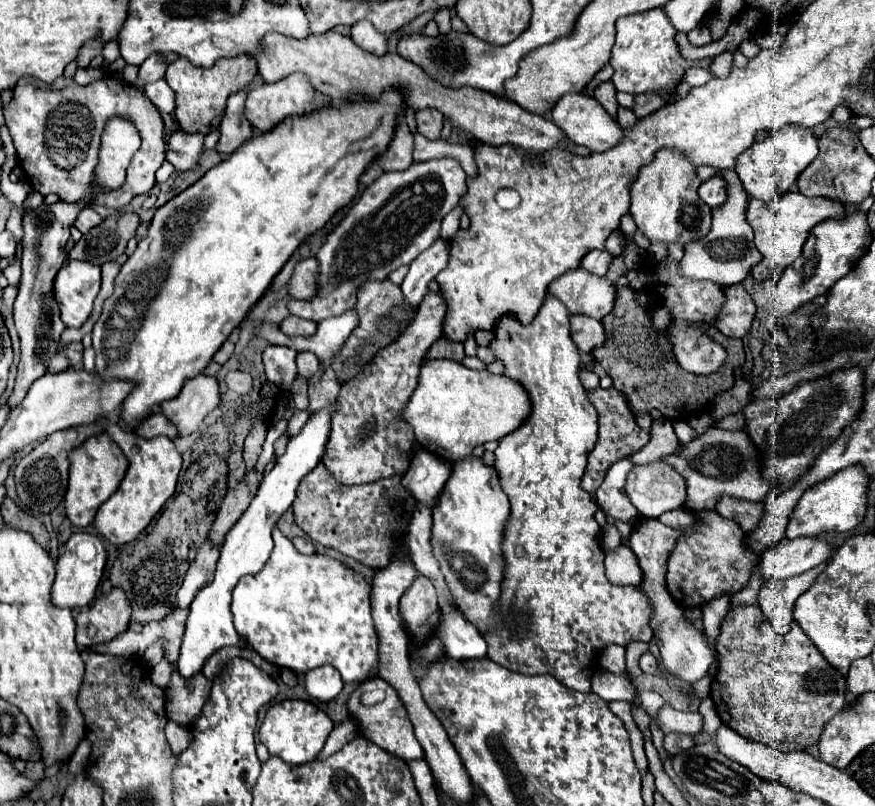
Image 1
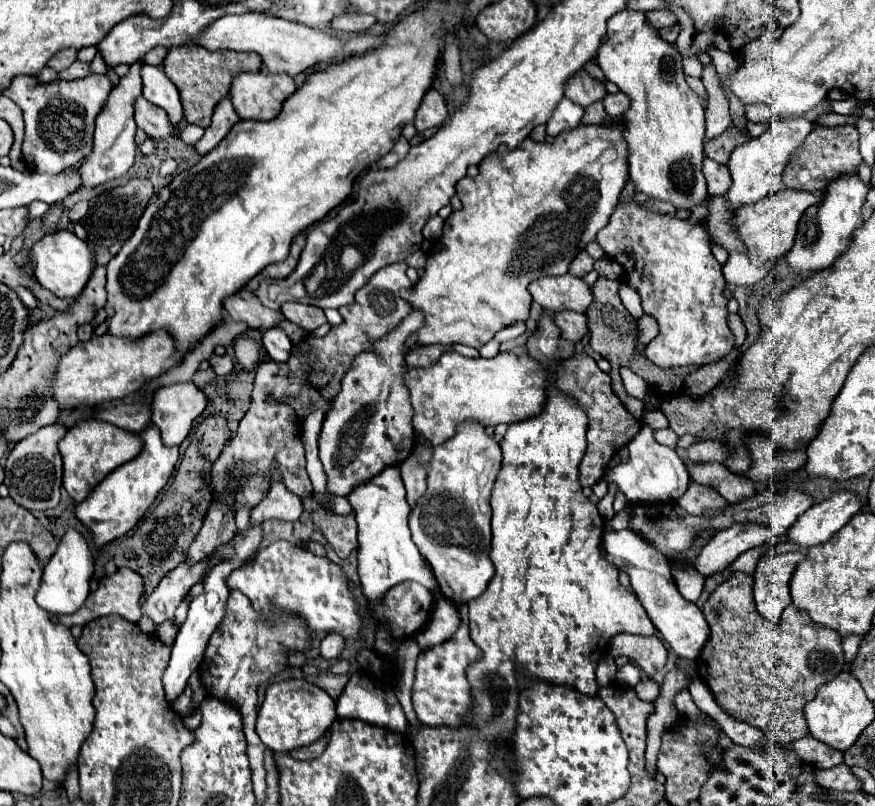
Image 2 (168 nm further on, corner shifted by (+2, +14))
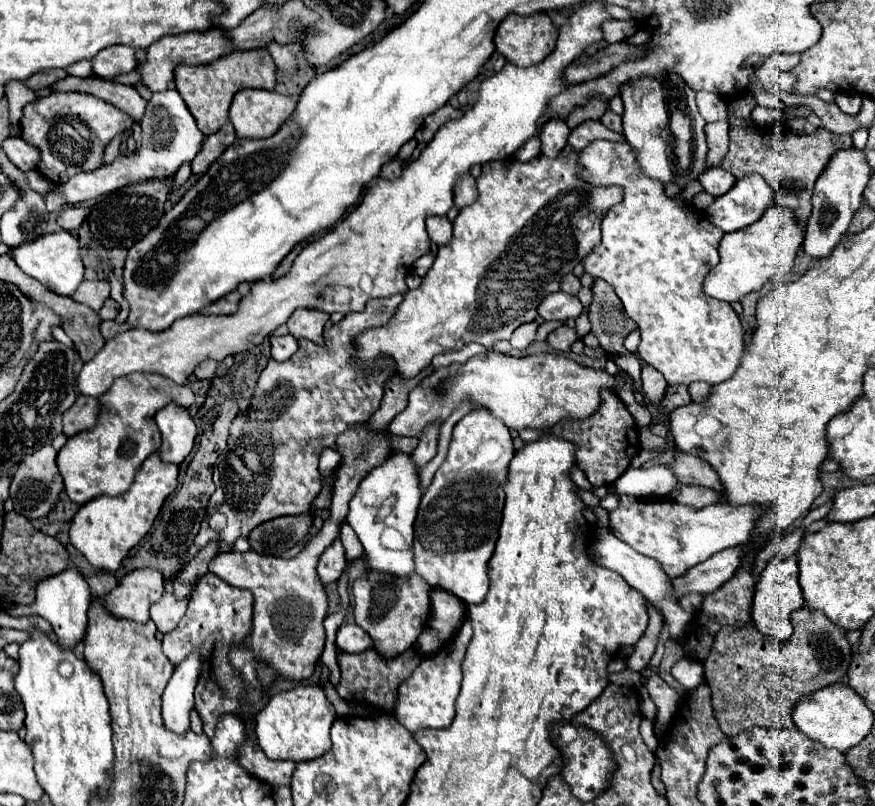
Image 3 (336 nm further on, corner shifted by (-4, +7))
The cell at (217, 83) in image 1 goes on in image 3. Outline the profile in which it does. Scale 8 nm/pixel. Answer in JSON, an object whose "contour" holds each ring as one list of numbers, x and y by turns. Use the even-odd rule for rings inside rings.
{"contour":[[249,50,249,52,233,52,213,60,205,66,179,66,175,68,175,86,185,100,189,112,197,120,199,130,205,136,215,134,229,120,229,106,233,96,243,88,263,88,273,90,277,84,277,68,271,60,271,54,265,50]]}

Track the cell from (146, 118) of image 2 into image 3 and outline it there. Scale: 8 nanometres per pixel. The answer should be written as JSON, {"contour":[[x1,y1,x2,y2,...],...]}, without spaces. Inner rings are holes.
{"contour":[[67,76,55,84,51,84,53,92,83,92,83,94,93,94,101,100,107,100,115,104,119,110,131,114,135,120,141,120,147,102,139,96,139,92,133,86,123,86,123,84,113,84,107,80,99,78,75,78]]}

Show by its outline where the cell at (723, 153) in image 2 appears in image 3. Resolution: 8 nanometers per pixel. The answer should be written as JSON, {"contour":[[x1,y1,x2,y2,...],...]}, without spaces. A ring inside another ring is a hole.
{"contour":[[735,126,729,130,729,152,723,158,721,168,731,172,737,178,743,178,747,174,759,174,767,180,771,190,775,192,775,204,781,208,789,208,795,212,797,222,805,224,805,220,811,214,811,194,815,180,825,170,827,160,841,150,851,148,853,140,849,134,833,134,825,128,817,128,813,134,793,134,789,132,785,140,757,130,755,126]]}

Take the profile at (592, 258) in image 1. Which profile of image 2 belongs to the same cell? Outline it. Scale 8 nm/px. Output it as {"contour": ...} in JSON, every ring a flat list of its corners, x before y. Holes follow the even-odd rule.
{"contour":[[581,251,581,253,577,253,577,257,573,259,573,263,571,263,571,267,569,267,569,273,583,277,583,275,587,275,587,273,593,269,593,265,595,265,595,259,593,259,587,251]]}

